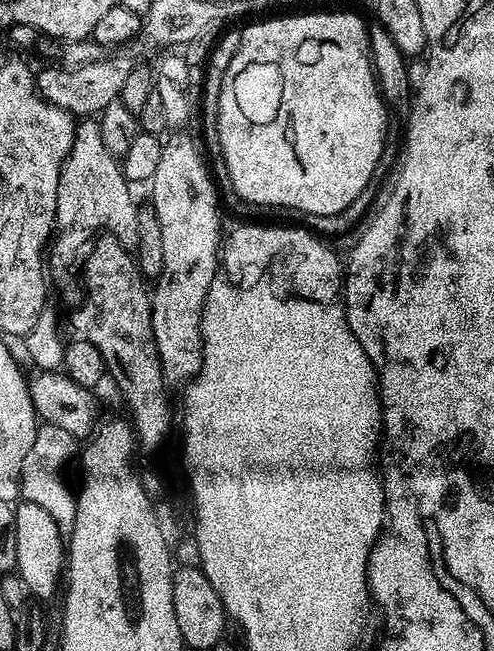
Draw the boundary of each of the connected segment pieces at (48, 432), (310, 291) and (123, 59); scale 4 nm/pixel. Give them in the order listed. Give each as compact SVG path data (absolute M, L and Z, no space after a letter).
M41 423L36 430L34 443L26 454L20 475L20 495L25 503L40 506L58 523L65 536L71 535L77 516L76 496L70 492L62 474L66 464L77 455L78 440L60 426Z
M244 224L236 227L222 244L221 263L225 275L241 279L242 271L264 272L274 263L284 260L288 267L294 268L294 290L299 299L333 303L343 287L344 266L337 254L321 237L309 232L303 226Z
M105 55L103 60L95 60L89 64L75 66L59 66L60 68L44 68L35 73L36 90L41 98L58 106L62 110L72 113L76 118L92 118L110 102L120 99L120 91L134 67L134 60L128 56Z

